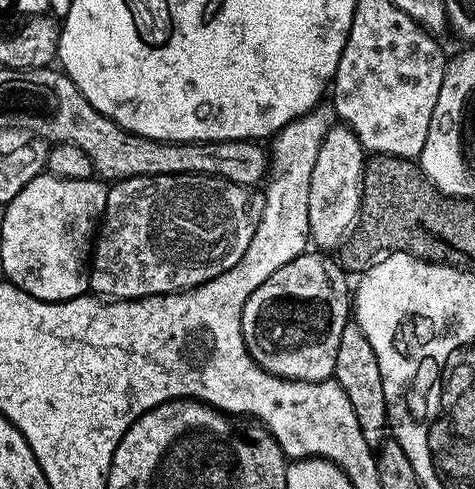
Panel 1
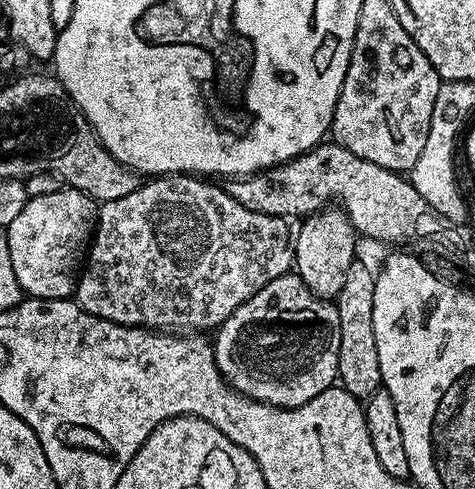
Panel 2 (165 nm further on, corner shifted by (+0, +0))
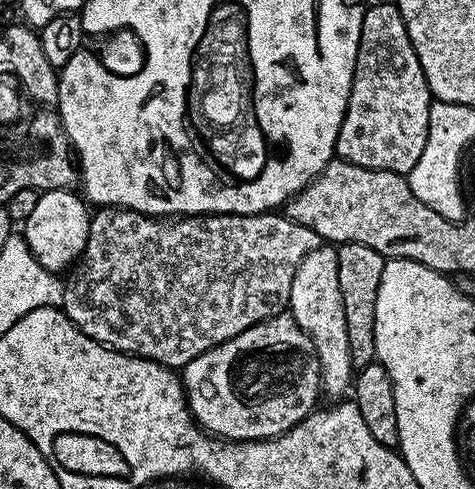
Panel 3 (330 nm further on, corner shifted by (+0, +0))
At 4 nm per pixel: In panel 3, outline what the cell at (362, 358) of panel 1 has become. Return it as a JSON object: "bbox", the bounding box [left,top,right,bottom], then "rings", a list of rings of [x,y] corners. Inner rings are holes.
{"bbox":[336,244,386,370],"rings":[[[342,244],[336,248],[338,254],[338,286],[342,290],[342,306],[346,314],[346,338],[350,342],[350,358],[353,369],[359,370],[376,360],[374,346],[374,306],[378,306],[378,286],[382,282],[382,270],[386,257],[378,254],[378,250],[370,250],[370,246],[361,244]]]}

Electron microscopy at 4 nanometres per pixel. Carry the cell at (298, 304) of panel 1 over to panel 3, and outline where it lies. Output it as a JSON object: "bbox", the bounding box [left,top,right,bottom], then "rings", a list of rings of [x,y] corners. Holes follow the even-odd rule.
{"bbox":[182,310,322,440],"rings":[[[287,310],[198,354],[184,365],[182,379],[192,419],[209,436],[222,440],[269,440],[280,436],[305,420],[322,396],[314,342]]]}

